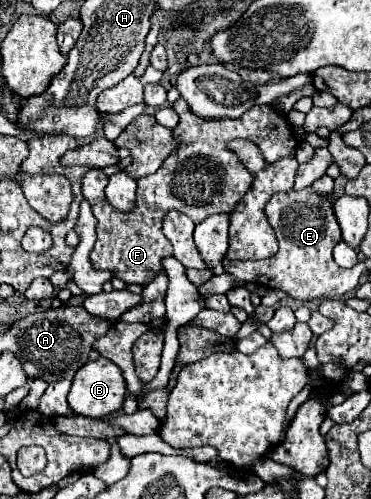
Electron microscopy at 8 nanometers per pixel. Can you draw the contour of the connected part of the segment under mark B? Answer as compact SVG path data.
M99 357L97 361L85 363L75 373L67 401L69 401L69 407L77 415L85 415L85 417L93 417L93 419L103 419L105 415L111 415L111 413L115 413L115 411L119 411L123 407L125 395L127 395L127 387L125 387L125 379L123 379L119 367L115 363L111 363L109 359Z

